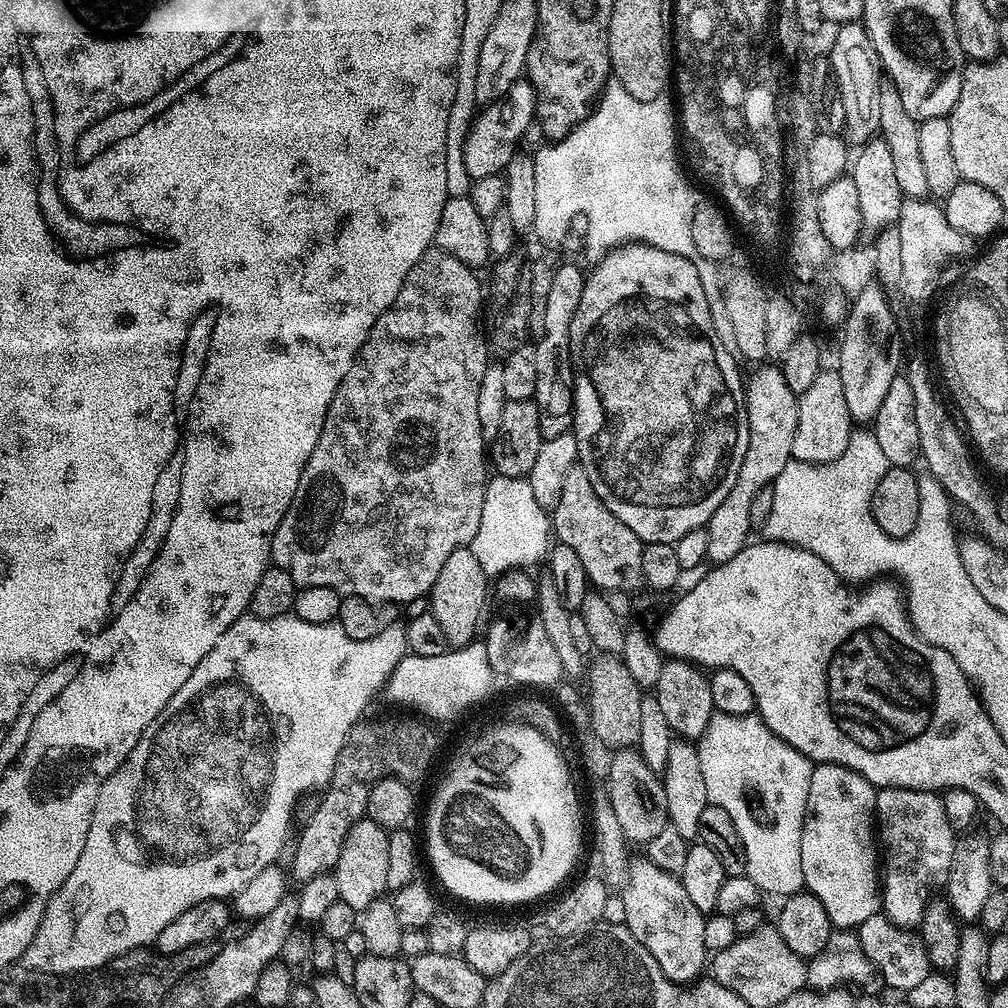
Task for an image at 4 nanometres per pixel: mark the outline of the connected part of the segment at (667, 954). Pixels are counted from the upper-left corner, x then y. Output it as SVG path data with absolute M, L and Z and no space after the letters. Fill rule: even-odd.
M647 858L633 859L629 866L629 883L623 891L626 902L626 924L630 934L650 950L654 962L666 978L675 984L688 986L706 968L706 953L702 942L702 926L706 916L690 902L690 894L682 886L679 875L654 866Z

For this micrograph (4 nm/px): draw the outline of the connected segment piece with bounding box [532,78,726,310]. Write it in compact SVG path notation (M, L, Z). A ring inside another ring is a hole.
M615 78L609 79L608 83L604 85L592 111L589 112L583 120L579 121L567 134L561 135L555 142L548 142L545 148L540 148L537 152L534 152L532 162L535 179L535 215L532 232L546 247L555 248L556 250L561 247L563 239L566 238L566 234L569 232L569 229L571 229L574 214L578 214L579 212L586 214L586 218L588 219L588 232L584 235L586 256L589 256L592 262L603 260L613 249L635 244L648 245L660 251L681 256L686 260L691 260L692 265L698 270L698 274L704 283L706 302L708 305L714 310L720 310L724 307L726 288L723 283L720 285L720 272L716 269L719 268L717 261L707 260L706 258L697 256L694 250L694 237L690 235L690 221L694 219L694 206L698 202L698 196L692 193L692 188L688 185L687 178L680 173L680 164L676 161L676 132L678 136L678 124L674 119L673 105L671 108L670 105L664 103L665 102L645 102L634 98L634 94L627 92Z

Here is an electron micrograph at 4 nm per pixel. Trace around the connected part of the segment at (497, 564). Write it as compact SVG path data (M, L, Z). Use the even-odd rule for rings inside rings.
M493 475L484 485L482 522L478 522L478 534L474 534L470 547L474 558L478 558L478 566L482 566L482 570L490 578L513 570L531 569L531 564L536 564L539 560L541 563L547 557L550 551L550 512L542 507L538 498L534 498L534 490L527 478Z

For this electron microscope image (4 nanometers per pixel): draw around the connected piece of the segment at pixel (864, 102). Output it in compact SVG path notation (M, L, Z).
M849 22L839 25L835 30L837 31L836 37L832 40L832 72L836 75L833 76L834 82L840 87L842 106L846 109L846 122L844 123L843 135L846 137L849 145L863 146L880 131L878 98L882 91L882 72L878 67L877 61L874 59L872 43L863 23Z

